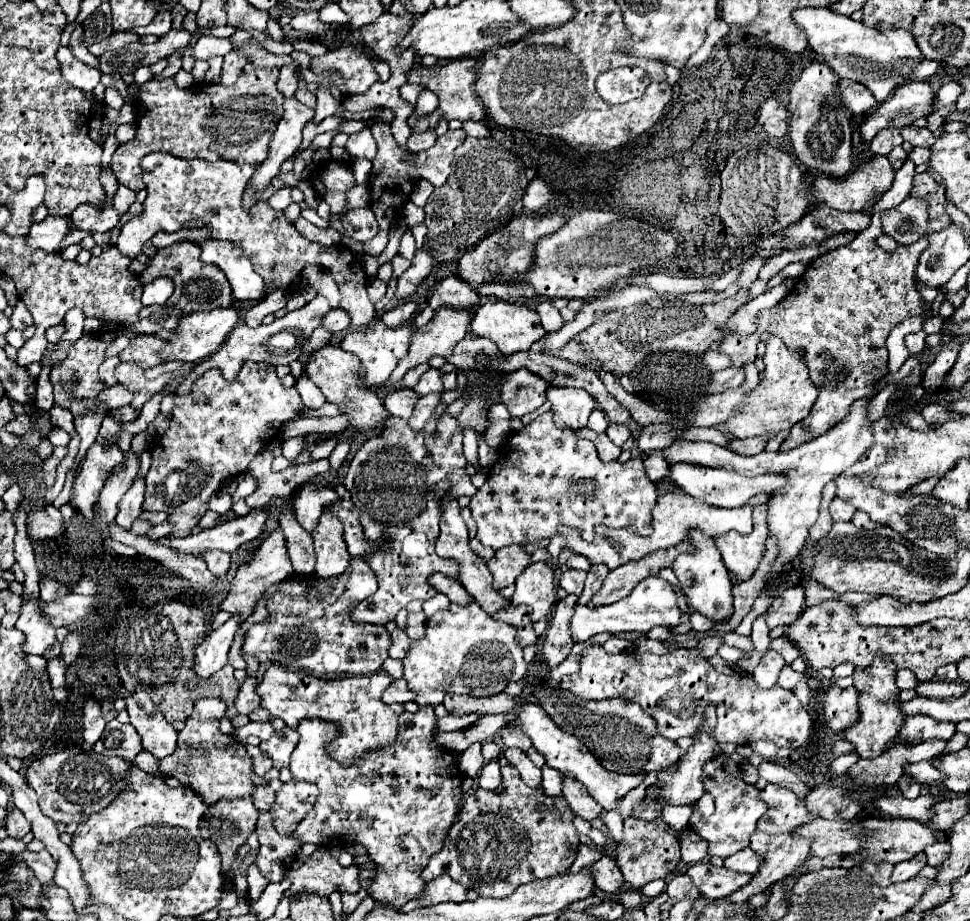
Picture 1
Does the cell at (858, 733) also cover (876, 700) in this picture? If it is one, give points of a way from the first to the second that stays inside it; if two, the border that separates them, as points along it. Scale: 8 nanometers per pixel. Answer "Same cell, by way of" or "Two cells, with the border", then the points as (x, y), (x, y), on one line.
Same cell, by way of (867, 718)

